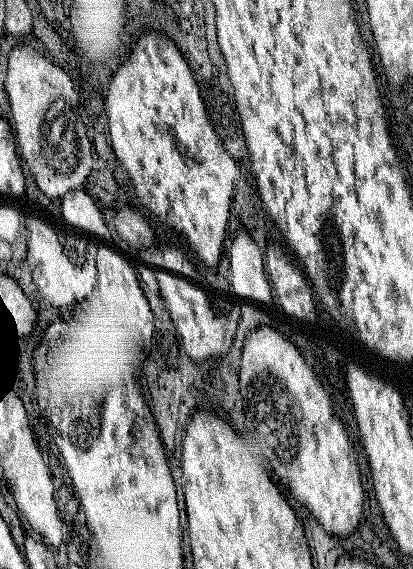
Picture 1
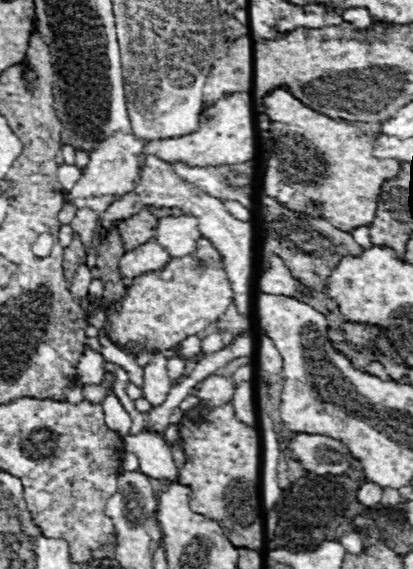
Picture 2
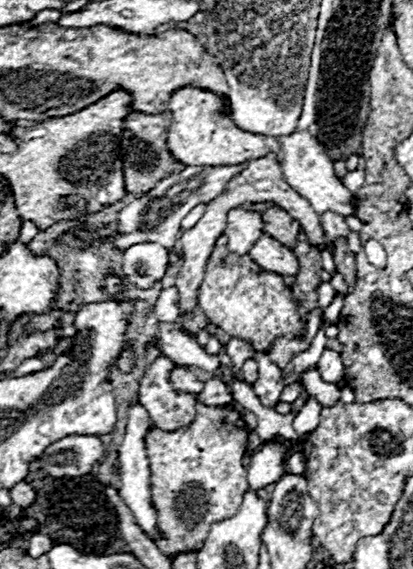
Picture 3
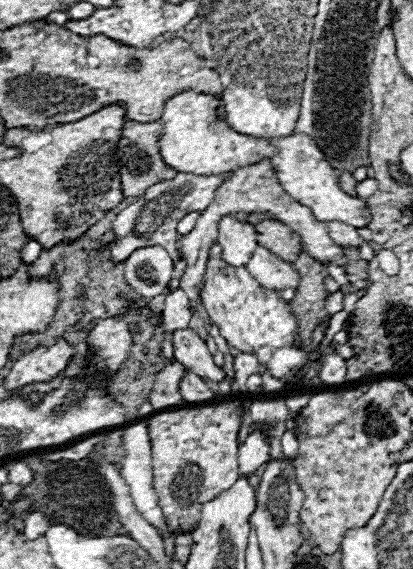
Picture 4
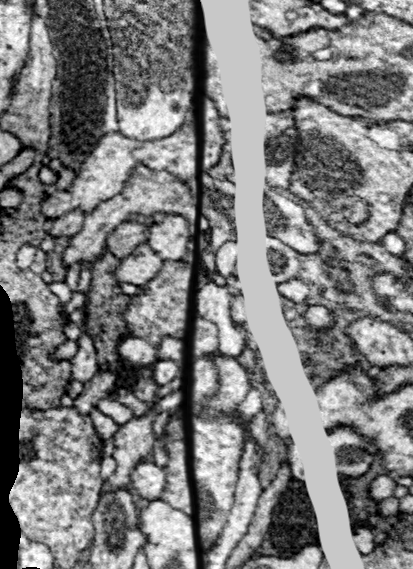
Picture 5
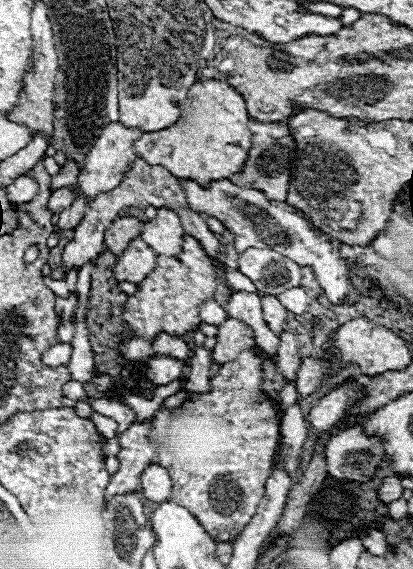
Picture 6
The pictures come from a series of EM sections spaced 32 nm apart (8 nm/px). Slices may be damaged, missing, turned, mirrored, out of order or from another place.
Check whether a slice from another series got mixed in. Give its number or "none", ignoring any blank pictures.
1

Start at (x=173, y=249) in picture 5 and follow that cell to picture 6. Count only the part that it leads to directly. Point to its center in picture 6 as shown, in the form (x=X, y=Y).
(x=163, y=236)

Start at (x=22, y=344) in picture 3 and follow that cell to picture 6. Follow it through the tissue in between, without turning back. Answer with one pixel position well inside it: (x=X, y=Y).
(x=375, y=349)

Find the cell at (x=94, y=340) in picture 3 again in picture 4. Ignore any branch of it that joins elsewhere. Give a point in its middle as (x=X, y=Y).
(x=10, y=441)

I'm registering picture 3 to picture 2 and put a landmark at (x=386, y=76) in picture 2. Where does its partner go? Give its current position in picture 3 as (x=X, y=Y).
(x=11, y=76)

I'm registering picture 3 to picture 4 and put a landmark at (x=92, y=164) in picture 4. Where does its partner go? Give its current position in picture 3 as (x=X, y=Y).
(x=91, y=157)

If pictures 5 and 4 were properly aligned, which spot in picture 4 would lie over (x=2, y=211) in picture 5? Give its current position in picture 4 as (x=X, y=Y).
(x=411, y=222)

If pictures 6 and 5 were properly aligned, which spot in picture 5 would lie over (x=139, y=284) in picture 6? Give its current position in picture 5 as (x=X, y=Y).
(x=145, y=288)

